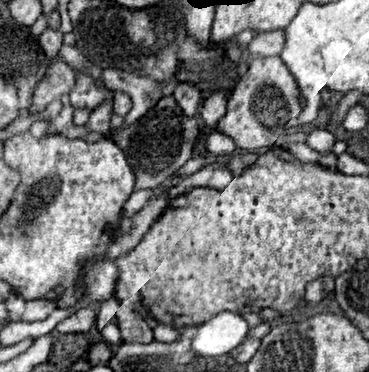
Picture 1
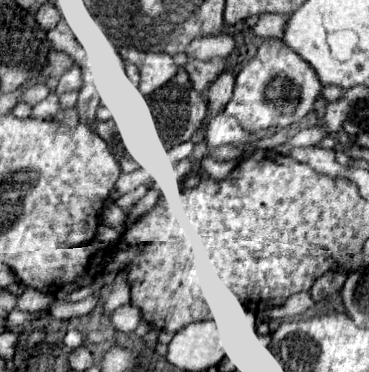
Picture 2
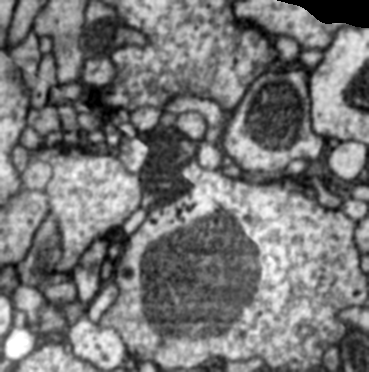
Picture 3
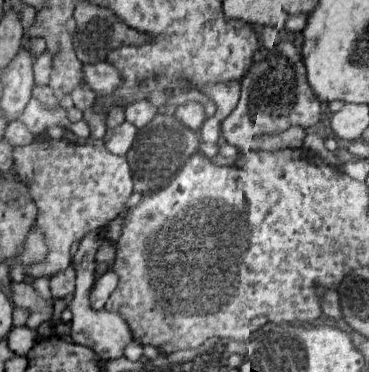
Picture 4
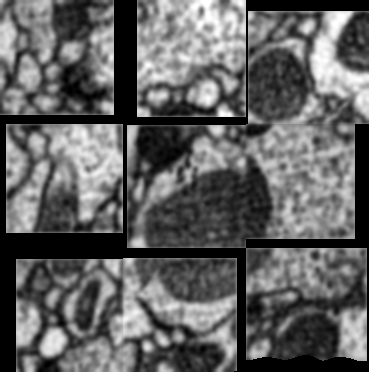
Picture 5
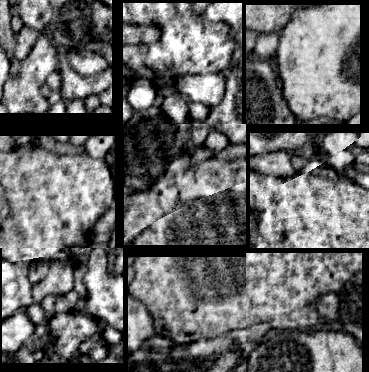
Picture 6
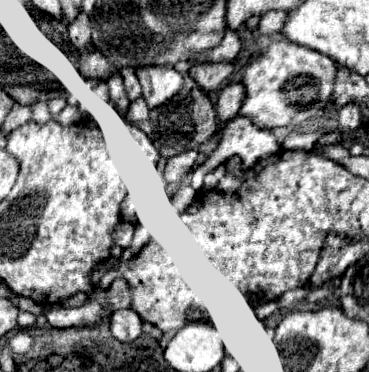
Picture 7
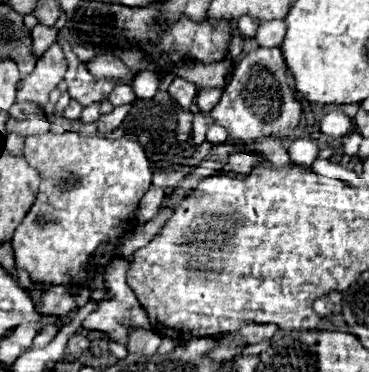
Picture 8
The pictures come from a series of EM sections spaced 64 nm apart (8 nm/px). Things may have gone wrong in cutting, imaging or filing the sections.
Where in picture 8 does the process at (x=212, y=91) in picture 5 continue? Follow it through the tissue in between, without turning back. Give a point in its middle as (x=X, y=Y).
(x=183, y=92)

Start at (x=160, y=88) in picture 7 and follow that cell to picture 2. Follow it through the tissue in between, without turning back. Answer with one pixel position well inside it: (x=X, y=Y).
(x=156, y=70)

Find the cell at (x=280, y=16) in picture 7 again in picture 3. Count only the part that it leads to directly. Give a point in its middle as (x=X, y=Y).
(x=311, y=60)

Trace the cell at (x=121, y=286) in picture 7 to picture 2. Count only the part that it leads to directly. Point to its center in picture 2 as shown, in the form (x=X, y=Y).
(x=118, y=293)

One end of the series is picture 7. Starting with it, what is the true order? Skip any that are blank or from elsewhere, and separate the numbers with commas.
7, 2, 1, 8, 6, 4, 3, 5

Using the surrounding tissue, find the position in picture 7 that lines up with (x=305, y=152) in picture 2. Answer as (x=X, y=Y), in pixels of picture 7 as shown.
(x=324, y=146)

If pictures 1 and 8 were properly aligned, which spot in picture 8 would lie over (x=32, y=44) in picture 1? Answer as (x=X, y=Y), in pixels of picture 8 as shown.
(x=27, y=33)

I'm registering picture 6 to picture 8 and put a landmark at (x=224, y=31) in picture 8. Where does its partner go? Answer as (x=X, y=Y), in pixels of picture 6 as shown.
(x=219, y=41)

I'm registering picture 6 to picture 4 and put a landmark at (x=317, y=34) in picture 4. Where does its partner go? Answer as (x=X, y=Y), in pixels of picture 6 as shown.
(x=294, y=53)

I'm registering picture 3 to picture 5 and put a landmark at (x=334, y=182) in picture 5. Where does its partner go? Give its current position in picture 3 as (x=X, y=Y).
(x=313, y=254)

